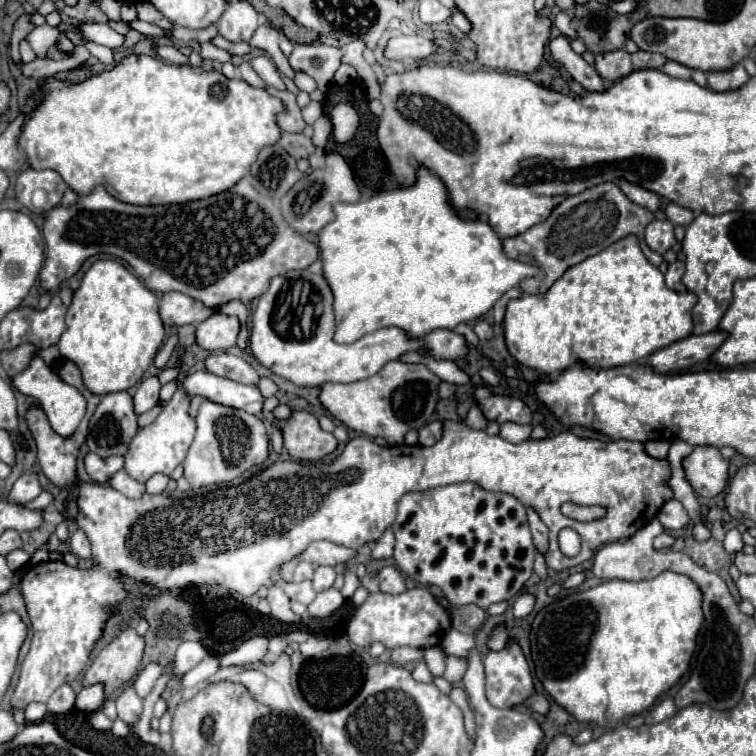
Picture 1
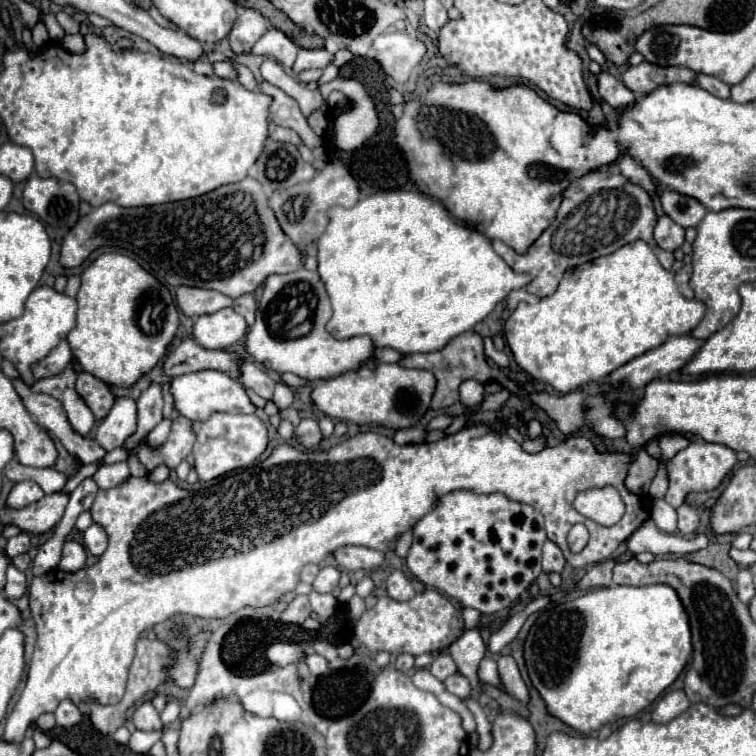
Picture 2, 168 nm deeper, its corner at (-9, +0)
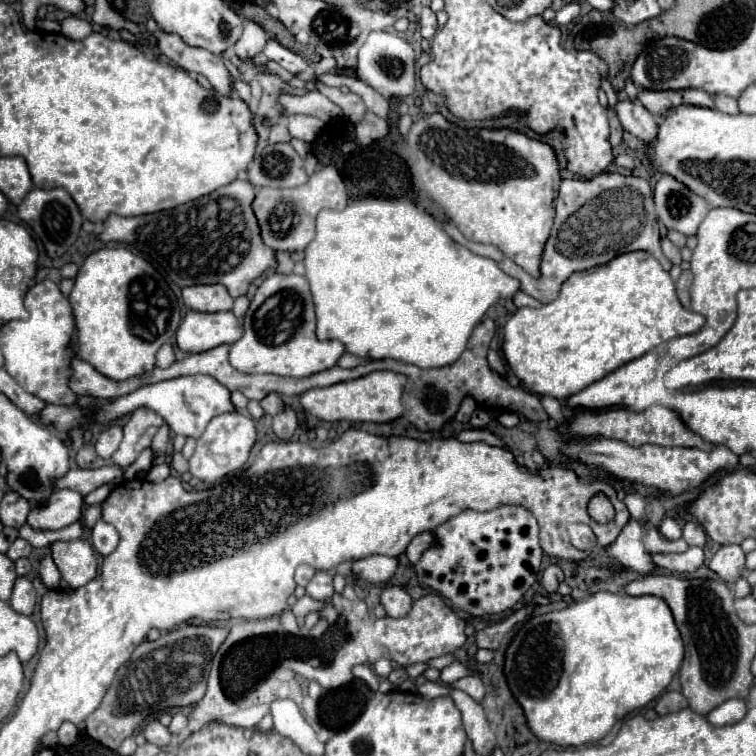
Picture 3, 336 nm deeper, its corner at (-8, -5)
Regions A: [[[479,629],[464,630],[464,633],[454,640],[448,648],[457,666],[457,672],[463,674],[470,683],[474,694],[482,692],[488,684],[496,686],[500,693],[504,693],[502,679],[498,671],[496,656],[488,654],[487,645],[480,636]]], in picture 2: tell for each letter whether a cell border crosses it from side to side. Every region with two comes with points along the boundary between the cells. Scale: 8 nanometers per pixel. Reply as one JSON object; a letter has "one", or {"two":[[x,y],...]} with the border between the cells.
{"A":{"two":[[489,655],[477,667],[478,678],[484,687]]}}

